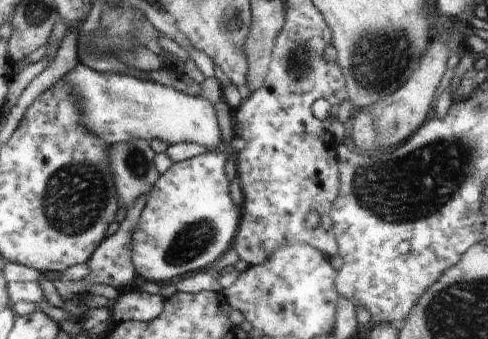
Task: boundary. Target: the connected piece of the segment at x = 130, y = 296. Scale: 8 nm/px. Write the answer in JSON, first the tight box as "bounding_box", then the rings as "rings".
{"bounding_box":[111,287,164,323],"rings":[[[134,287],[122,292],[115,301],[111,320],[115,323],[137,320],[140,323],[150,322],[161,315],[164,308],[164,298],[159,294],[149,294]]]}

